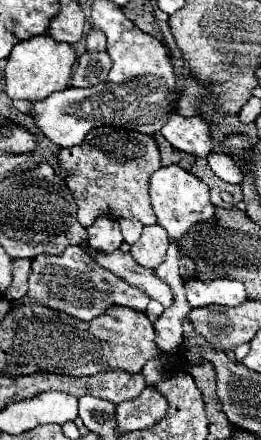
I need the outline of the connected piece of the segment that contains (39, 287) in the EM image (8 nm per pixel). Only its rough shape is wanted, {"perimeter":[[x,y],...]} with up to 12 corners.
{"perimeter":[[84,251],[34,257],[28,295],[82,321],[150,297]]}

